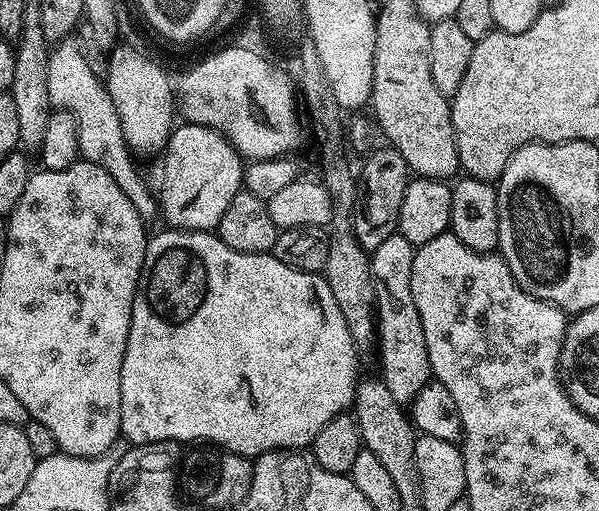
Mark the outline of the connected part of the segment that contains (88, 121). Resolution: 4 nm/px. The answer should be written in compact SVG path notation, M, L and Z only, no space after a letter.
M69 35L55 44L51 50L47 67L47 83L49 84L50 99L53 108L70 110L78 123L78 143L80 156L83 160L94 163L122 187L126 199L134 203L134 211L144 220L145 226L152 227L156 217L161 216L157 194L144 182L142 174L136 170L134 154L129 149L126 139L122 135L122 123L114 109L113 100L110 99L107 86L97 77L88 63L79 43Z

